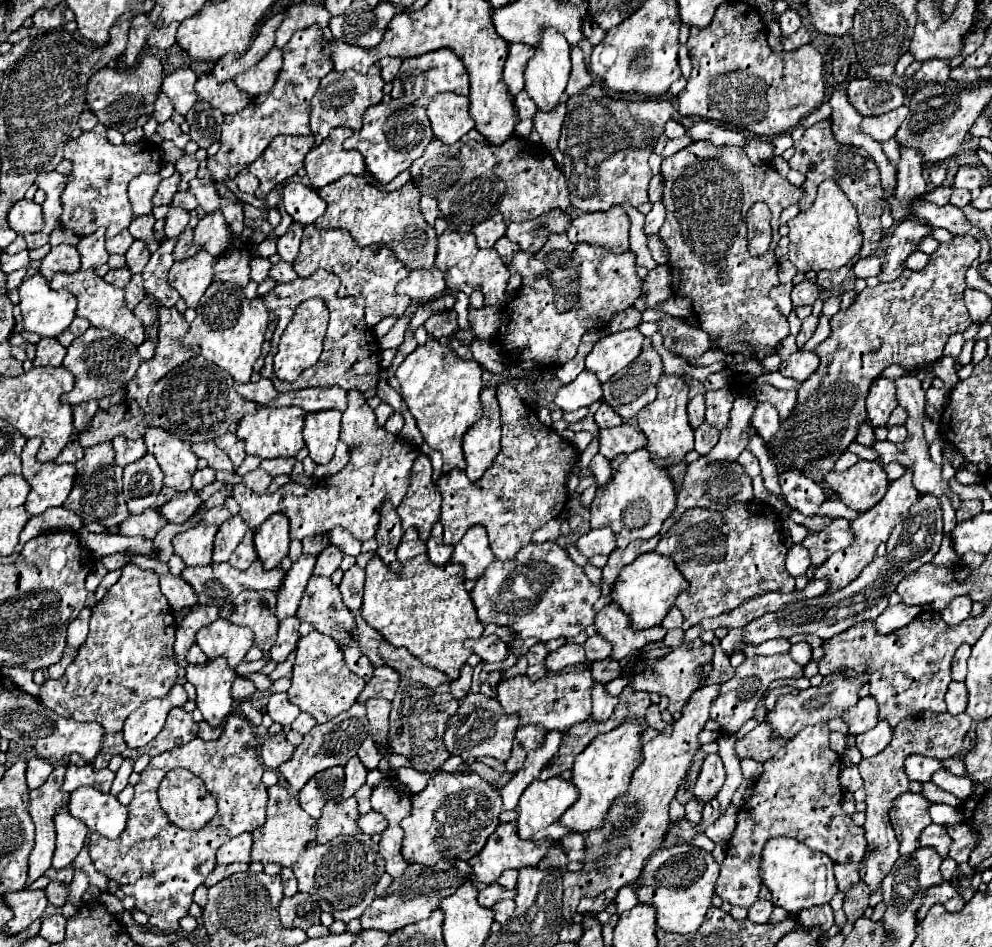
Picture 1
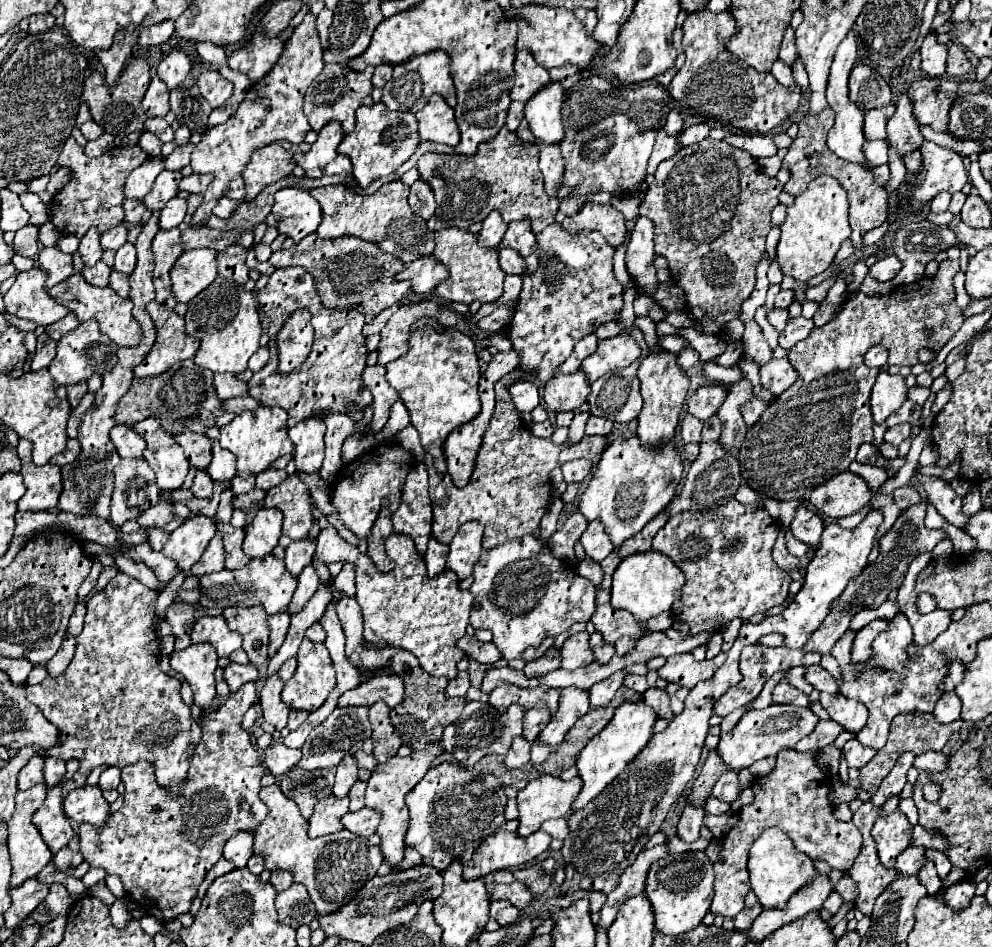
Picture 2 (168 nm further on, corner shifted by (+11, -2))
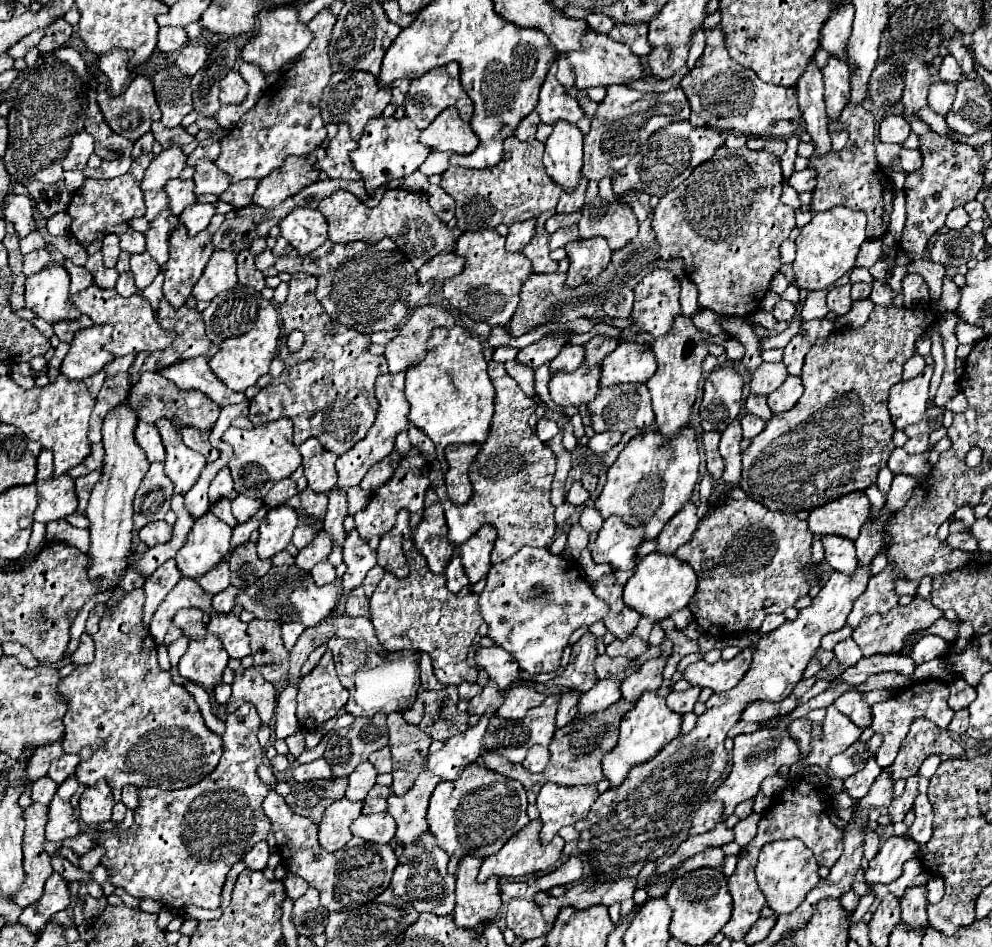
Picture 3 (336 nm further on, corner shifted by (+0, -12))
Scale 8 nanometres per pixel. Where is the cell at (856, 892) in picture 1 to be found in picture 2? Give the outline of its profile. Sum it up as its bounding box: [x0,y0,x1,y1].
[835,874,857,902]

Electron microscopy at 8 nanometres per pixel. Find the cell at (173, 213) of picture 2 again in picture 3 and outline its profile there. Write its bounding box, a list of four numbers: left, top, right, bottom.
[180,204,214,236]

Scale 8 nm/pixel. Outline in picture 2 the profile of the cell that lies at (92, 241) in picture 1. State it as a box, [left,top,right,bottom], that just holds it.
[79,228,103,266]

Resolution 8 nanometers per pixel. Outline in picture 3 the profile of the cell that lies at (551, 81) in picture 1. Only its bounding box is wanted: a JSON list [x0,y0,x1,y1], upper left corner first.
[544,120,582,190]

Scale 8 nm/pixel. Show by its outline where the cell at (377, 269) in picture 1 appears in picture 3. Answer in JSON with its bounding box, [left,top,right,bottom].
[276,238,426,334]

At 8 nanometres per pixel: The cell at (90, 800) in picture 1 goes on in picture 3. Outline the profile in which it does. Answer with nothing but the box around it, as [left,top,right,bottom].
[80,780,112,828]

